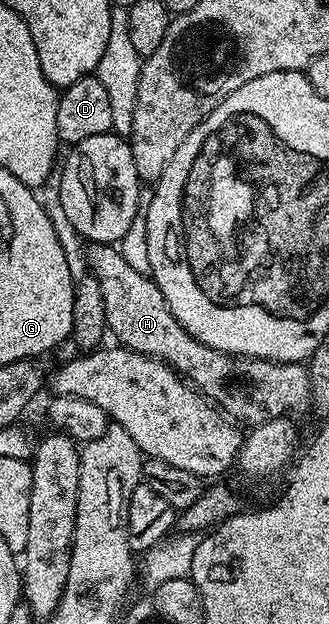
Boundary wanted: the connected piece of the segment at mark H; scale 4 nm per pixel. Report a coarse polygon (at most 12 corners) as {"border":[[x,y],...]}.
{"border":[[115,244],[87,248],[107,332],[231,420],[309,412],[303,364],[237,357],[174,319]]}

